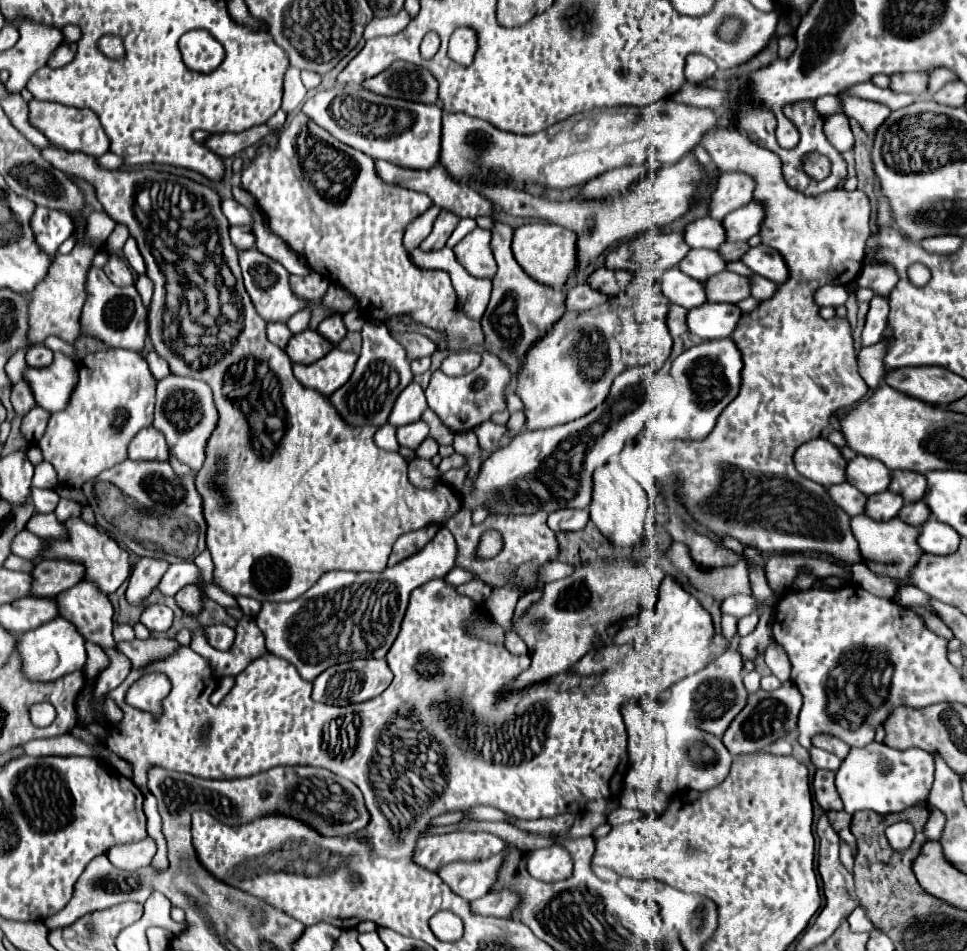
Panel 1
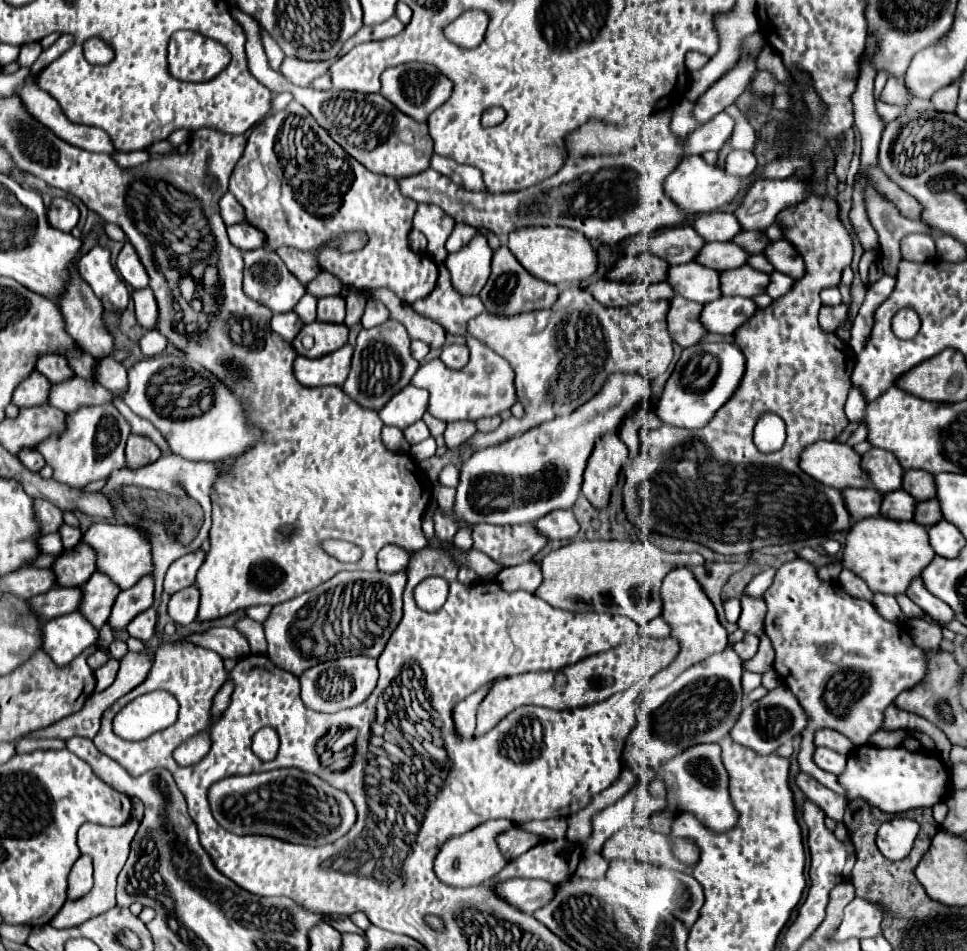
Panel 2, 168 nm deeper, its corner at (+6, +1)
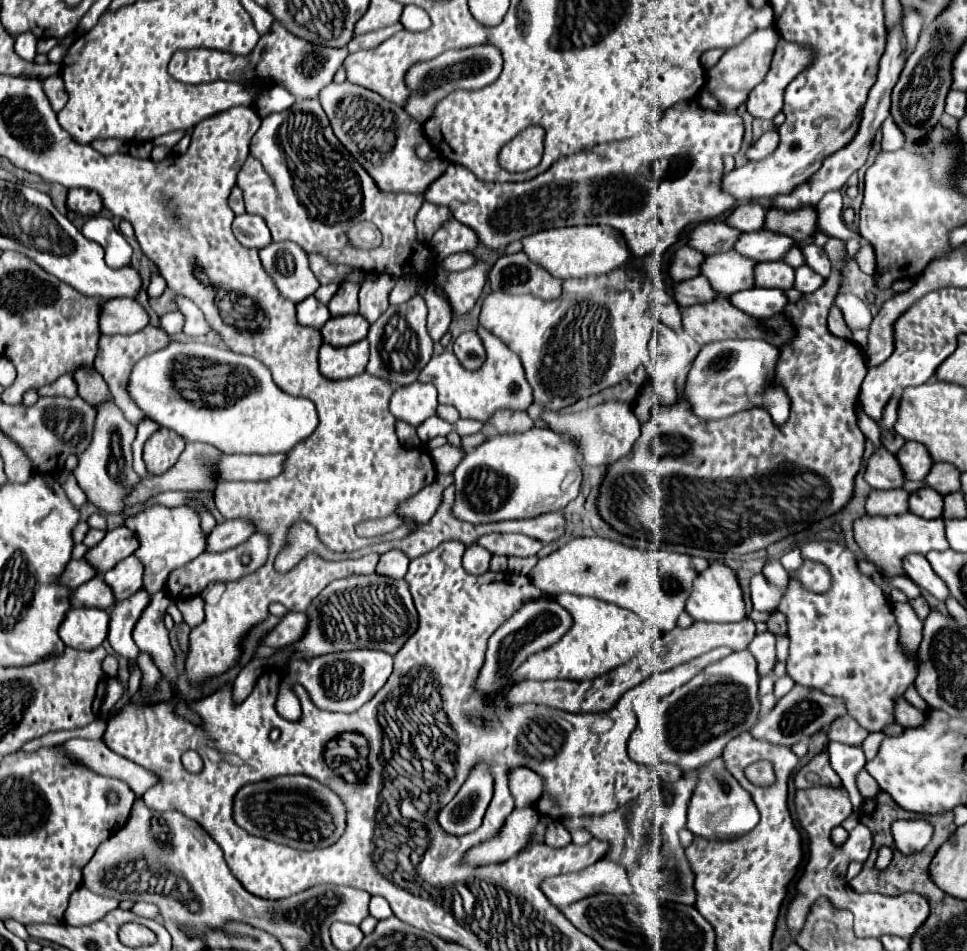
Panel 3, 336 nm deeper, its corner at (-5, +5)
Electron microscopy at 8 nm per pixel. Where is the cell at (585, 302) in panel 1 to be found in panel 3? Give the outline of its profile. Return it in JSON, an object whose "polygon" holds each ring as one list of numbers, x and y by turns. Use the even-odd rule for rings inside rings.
{"polygon":[[697,275,693,279,681,281,673,285,673,297,681,307,695,305,695,303,707,303,715,297,709,281,703,275]]}

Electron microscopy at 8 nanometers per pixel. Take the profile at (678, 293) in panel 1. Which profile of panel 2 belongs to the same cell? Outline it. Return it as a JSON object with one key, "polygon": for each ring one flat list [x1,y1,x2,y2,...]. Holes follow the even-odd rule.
{"polygon":[[690,261,684,265,672,265,668,271,668,283,676,289,678,295,692,299,696,303,702,303,702,305,722,295,720,293,720,273,696,261]]}

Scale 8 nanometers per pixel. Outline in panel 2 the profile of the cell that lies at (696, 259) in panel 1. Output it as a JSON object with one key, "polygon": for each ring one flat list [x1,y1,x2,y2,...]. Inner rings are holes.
{"polygon":[[728,241,728,243,706,243,704,249,698,253,696,261,700,265,726,271,744,265,748,257,750,257,748,251,740,249,740,245,736,245,734,241]]}

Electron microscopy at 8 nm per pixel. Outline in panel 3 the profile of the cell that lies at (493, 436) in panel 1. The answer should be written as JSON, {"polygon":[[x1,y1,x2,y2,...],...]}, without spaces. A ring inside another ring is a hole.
{"polygon":[[501,409,487,421,497,433,521,433,533,427,533,421,525,411]]}

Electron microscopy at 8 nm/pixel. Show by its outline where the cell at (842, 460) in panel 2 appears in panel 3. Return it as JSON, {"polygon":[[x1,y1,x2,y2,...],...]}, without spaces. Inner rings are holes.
{"polygon":[[885,447,873,449,873,455,867,459,863,477,873,489,895,489,901,487,905,481,895,455,889,453]]}

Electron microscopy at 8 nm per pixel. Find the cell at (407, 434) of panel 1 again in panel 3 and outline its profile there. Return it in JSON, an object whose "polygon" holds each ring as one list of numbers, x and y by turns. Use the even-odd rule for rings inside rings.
{"polygon":[[433,415,417,427,417,435,425,443,425,441,437,437,437,435,447,435,451,429,453,429,453,425,449,425,447,421,441,421,437,415]]}

